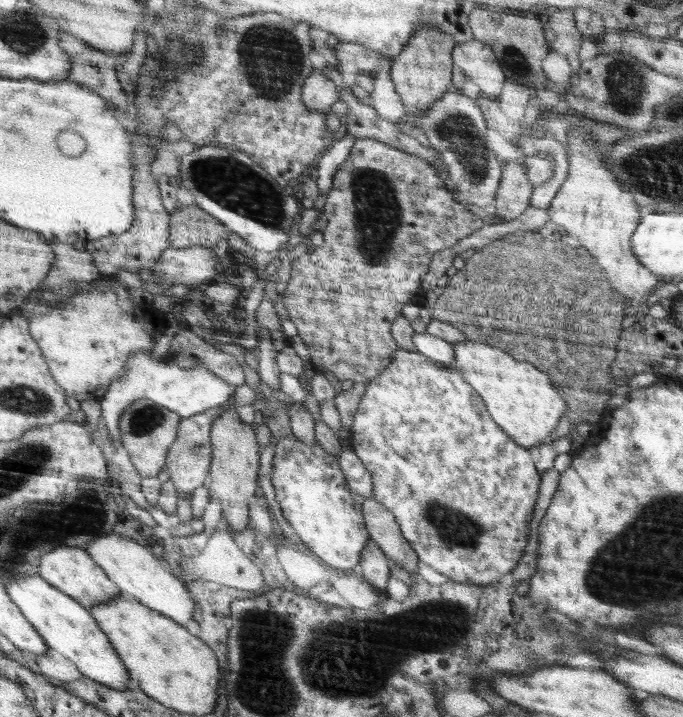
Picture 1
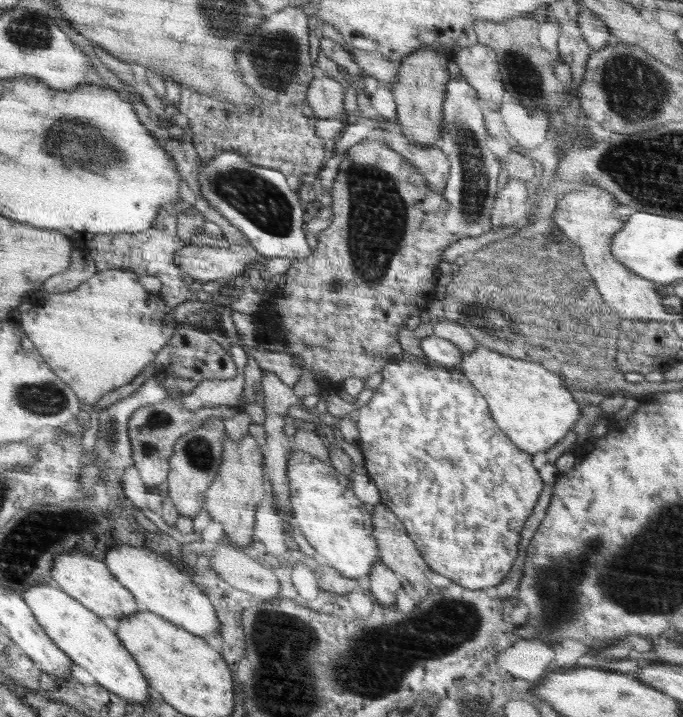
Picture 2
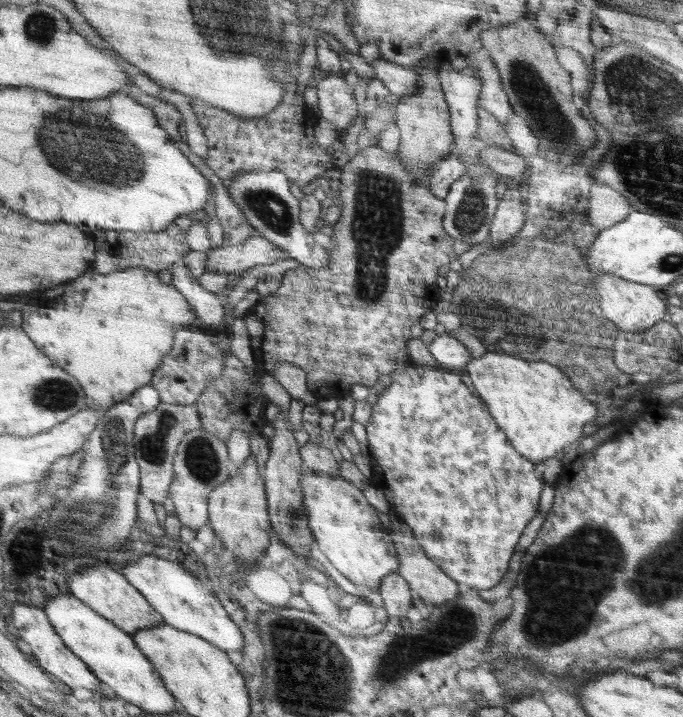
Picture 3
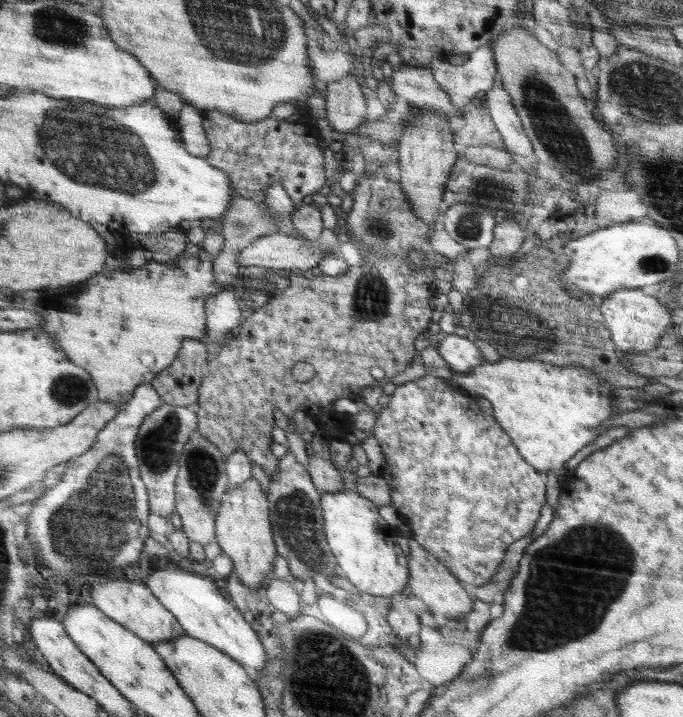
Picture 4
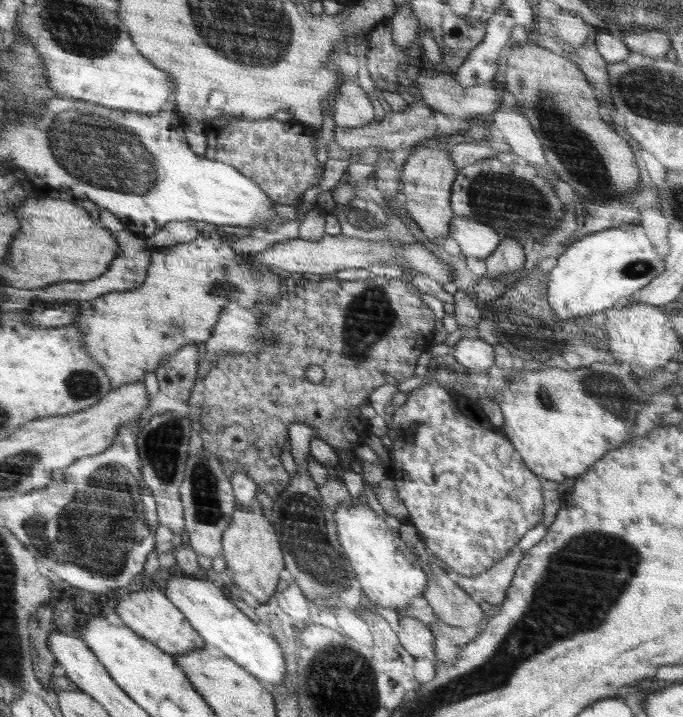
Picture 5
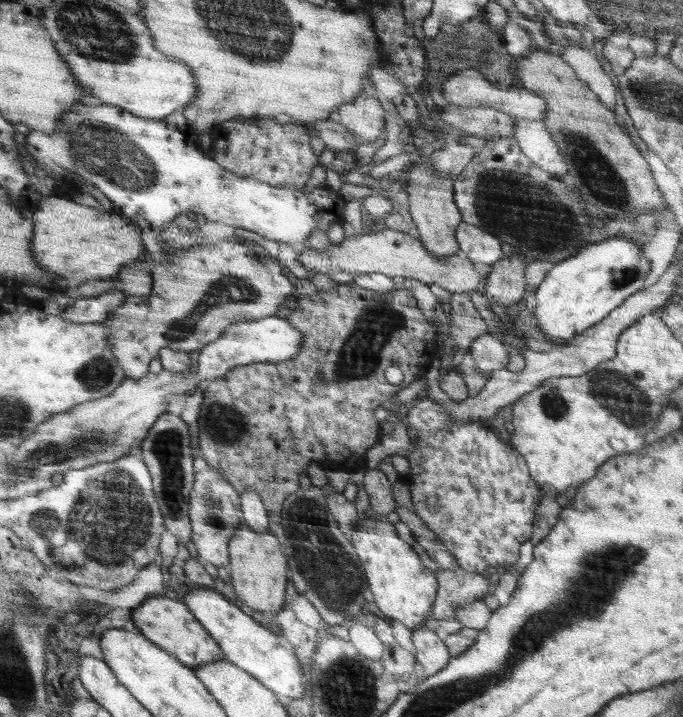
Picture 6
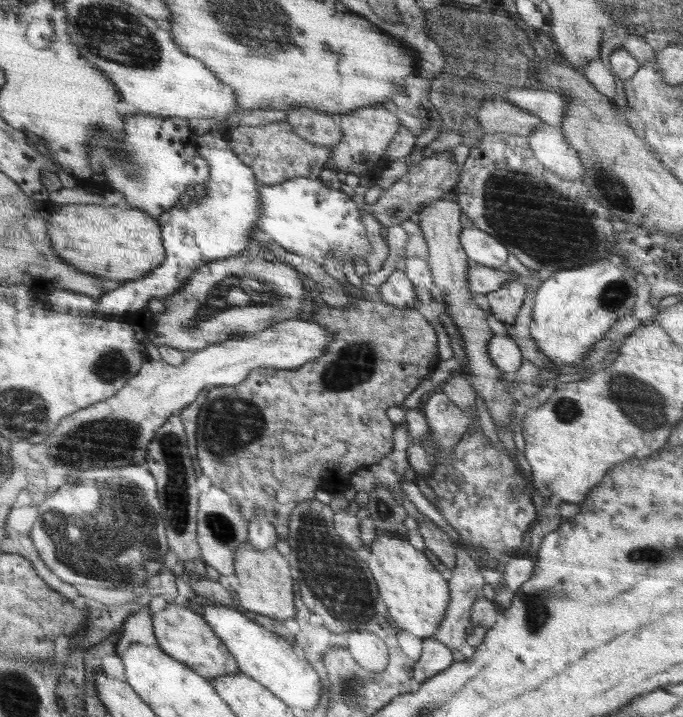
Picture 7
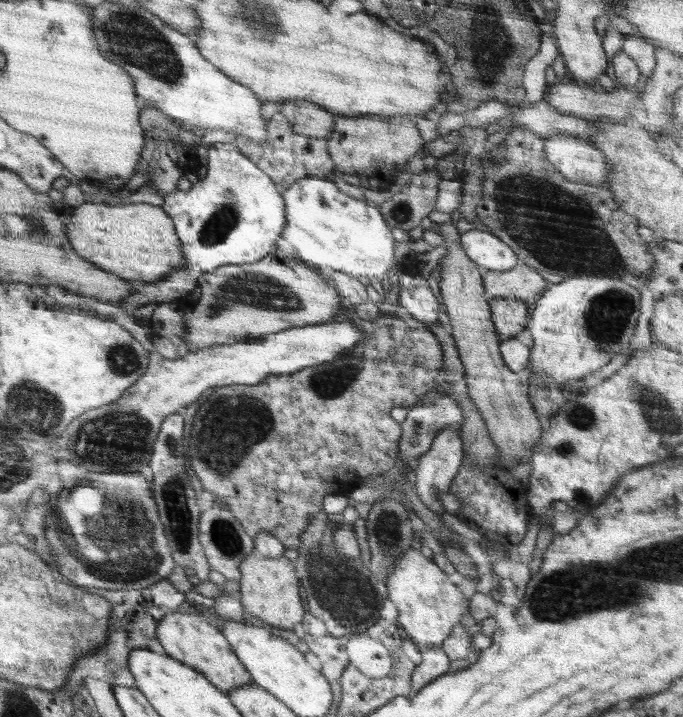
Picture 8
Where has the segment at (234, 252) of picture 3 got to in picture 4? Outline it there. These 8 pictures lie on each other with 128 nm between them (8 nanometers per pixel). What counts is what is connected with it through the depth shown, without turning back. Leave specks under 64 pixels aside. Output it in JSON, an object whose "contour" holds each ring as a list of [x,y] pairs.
{"contour":[[[323,229],[320,236],[314,241],[308,241],[304,237],[293,237],[278,232],[272,232],[264,236],[258,237],[248,248],[240,252],[237,258],[239,266],[263,266],[264,268],[278,268],[291,270],[299,268],[305,273],[312,267],[317,266],[319,260],[325,254],[334,254],[336,249],[343,242],[344,238],[336,231]]]}

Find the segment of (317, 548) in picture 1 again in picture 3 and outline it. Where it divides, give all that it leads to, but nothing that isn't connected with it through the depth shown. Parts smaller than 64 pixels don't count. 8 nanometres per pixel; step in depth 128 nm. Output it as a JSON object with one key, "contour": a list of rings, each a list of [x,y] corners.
{"contour":[[[307,468],[300,481],[311,533],[330,564],[356,586],[370,589],[380,588],[388,574],[398,574],[398,550],[394,540],[359,487],[341,477],[332,478]]]}

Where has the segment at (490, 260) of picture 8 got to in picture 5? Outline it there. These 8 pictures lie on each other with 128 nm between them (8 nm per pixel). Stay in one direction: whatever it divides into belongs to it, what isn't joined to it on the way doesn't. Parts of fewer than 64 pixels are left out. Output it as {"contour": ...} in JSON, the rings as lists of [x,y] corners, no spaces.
{"contour":[[[454,216],[450,227],[449,235],[456,240],[466,257],[475,256],[485,260],[501,242],[498,233],[491,226],[482,224],[476,219]]]}

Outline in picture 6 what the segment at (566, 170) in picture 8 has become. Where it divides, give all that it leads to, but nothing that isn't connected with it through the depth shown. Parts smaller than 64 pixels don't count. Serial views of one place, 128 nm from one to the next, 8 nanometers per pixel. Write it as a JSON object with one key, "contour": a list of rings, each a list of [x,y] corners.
{"contour":[[[516,117],[512,137],[520,150],[542,170],[550,174],[566,174],[566,163],[543,121]]]}

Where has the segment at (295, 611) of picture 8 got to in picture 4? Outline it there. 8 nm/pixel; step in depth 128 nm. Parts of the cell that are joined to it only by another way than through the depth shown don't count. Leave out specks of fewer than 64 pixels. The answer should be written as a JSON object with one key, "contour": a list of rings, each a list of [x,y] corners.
{"contour":[[[250,478],[238,486],[226,489],[220,500],[220,518],[215,520],[215,541],[233,561],[234,581],[242,588],[264,588],[264,578],[272,572],[273,558],[277,553],[272,538],[273,526],[270,526],[271,518],[268,518],[268,500],[264,492],[260,490],[260,484]]]}

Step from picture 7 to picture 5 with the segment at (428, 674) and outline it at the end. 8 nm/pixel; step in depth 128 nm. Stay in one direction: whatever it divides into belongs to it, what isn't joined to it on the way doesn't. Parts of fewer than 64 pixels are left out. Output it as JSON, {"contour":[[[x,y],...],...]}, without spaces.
{"contour":[[[400,614],[397,637],[399,643],[414,657],[435,661],[434,634],[420,620]]]}

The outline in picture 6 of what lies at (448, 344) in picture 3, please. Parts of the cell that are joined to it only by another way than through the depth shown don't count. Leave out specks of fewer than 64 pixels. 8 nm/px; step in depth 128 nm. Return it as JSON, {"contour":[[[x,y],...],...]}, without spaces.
{"contour":[[[489,333],[479,336],[469,344],[469,353],[477,370],[488,374],[498,369],[506,369],[509,361],[510,348],[499,339],[492,337]]]}

